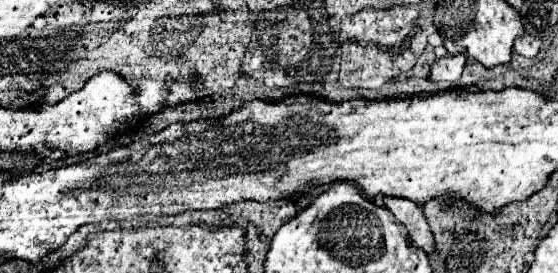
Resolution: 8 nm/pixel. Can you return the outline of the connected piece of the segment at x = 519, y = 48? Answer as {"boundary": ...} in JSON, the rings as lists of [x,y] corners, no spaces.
{"boundary":[[[523,35],[523,37],[519,37],[519,39],[515,39],[515,45],[513,45],[513,49],[517,51],[517,53],[521,53],[521,55],[525,55],[525,57],[533,57],[533,55],[537,55],[537,51],[539,51],[539,47],[541,47],[541,40],[535,39],[533,35]]]}

